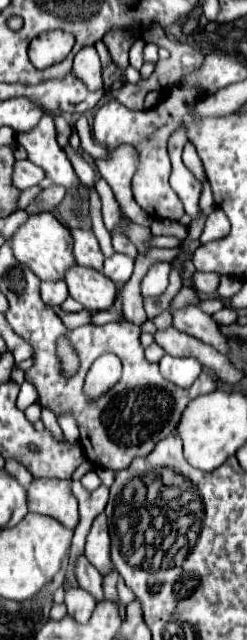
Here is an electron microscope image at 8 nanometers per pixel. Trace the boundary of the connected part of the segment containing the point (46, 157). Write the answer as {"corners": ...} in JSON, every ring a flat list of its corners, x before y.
{"corners":[[46,113,40,123,30,131,18,131,16,141,26,149,28,161,42,167,46,177,52,179,54,185,62,185,72,199,74,213,82,211,82,195,80,195,80,181,74,173,66,153,56,143,56,129,52,117]]}

